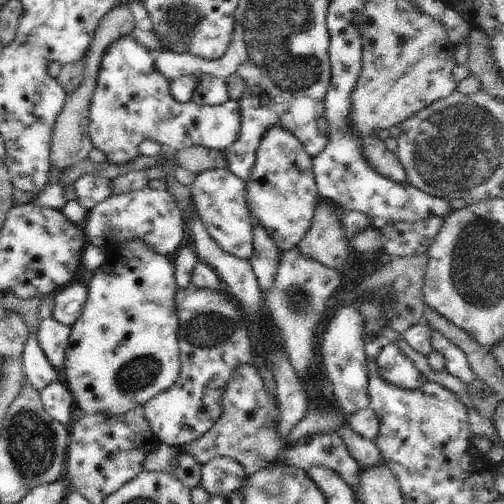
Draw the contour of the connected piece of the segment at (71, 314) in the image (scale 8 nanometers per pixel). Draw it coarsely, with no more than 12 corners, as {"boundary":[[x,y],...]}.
{"boundary":[[82,278],[53,295],[51,317],[72,326],[80,318],[88,288]]}

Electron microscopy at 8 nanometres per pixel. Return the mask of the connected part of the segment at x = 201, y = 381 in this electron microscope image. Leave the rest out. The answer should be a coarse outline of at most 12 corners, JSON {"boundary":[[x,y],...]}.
{"boundary":[[178,288],[180,376],[144,404],[155,439],[199,441],[222,416],[246,314],[221,290]]}

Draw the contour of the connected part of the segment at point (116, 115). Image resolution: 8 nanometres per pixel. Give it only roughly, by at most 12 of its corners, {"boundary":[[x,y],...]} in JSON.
{"boundary":[[130,33],[106,48],[89,134],[122,168],[152,139],[224,151],[237,100],[178,102]]}

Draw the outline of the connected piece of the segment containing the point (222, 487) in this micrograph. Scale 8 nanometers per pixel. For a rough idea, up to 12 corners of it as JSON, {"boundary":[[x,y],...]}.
{"boundary":[[213,458],[202,465],[200,485],[212,497],[245,484],[240,462]]}

